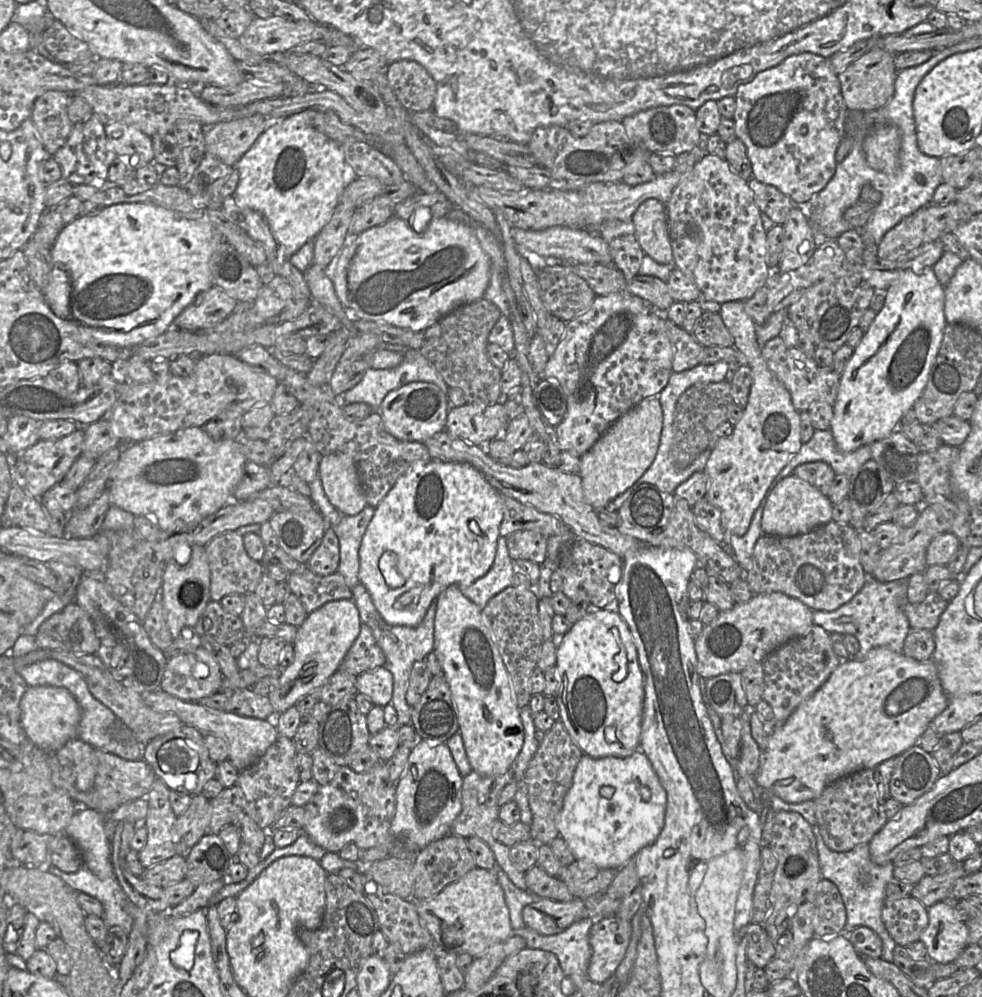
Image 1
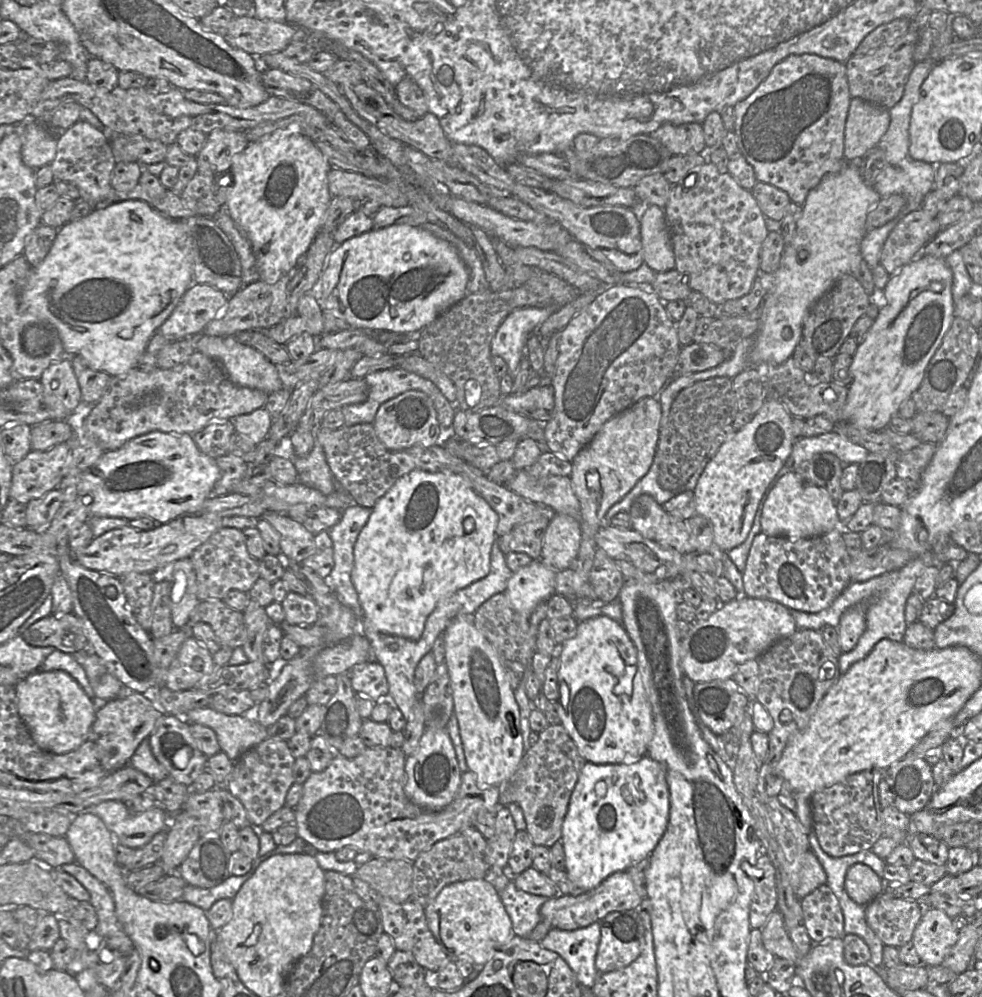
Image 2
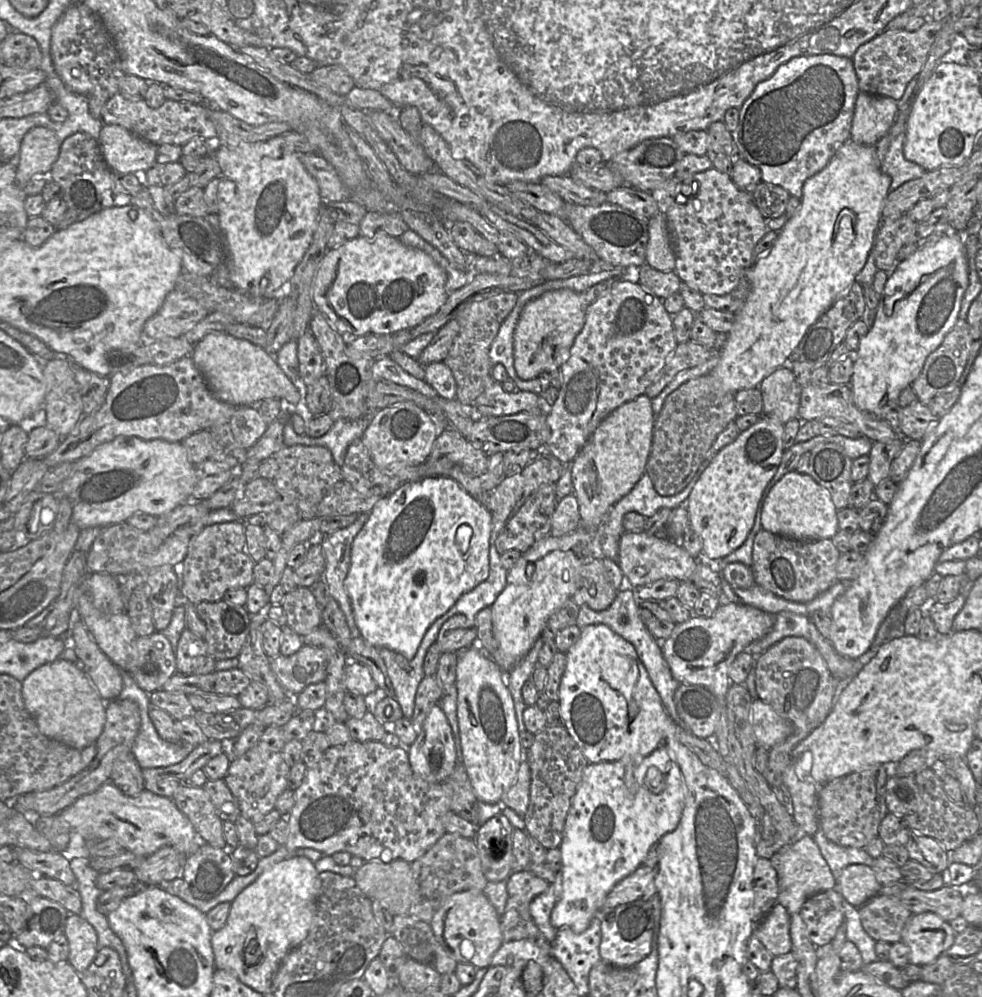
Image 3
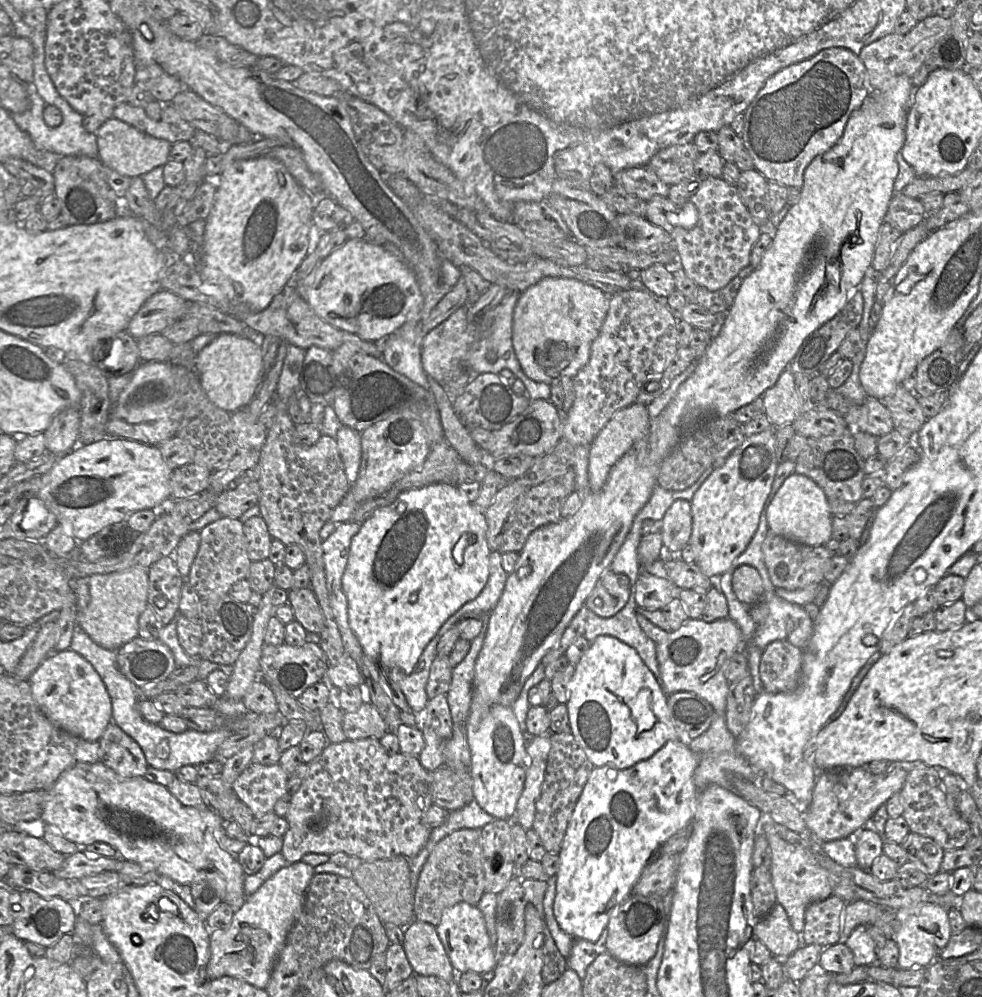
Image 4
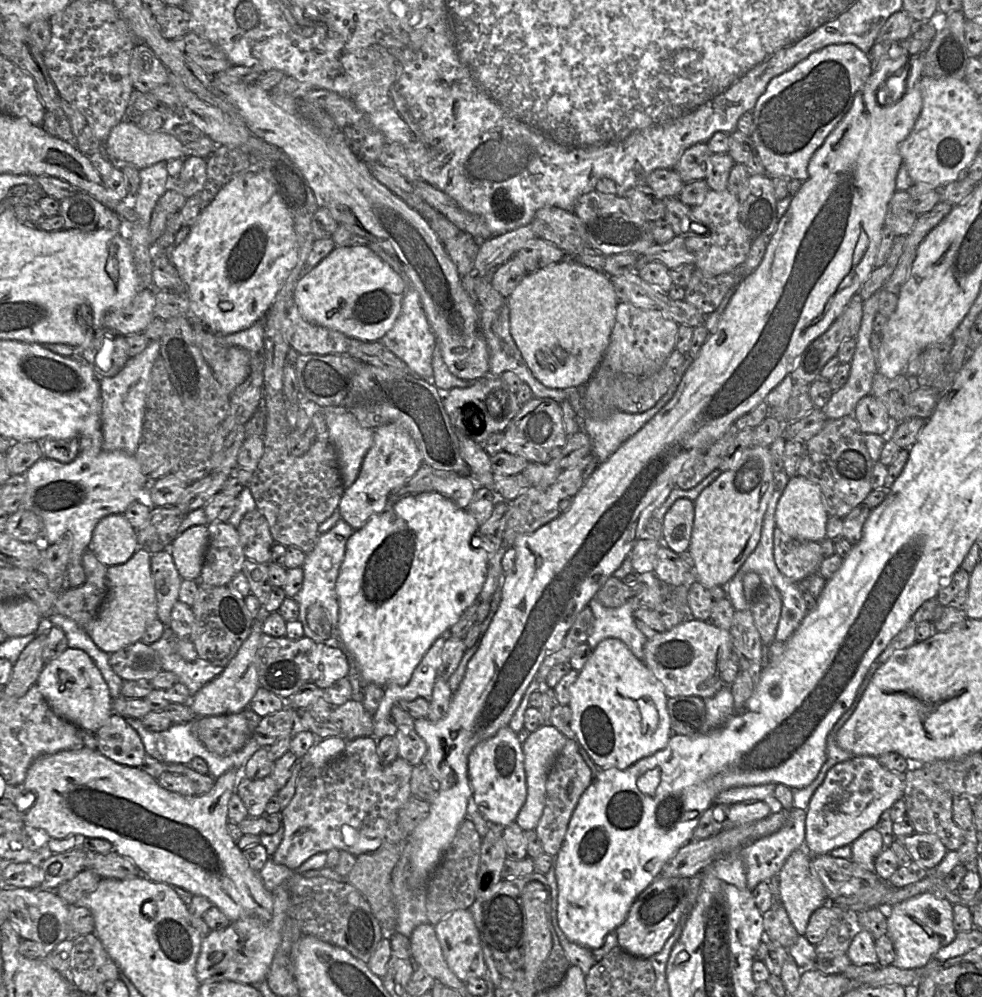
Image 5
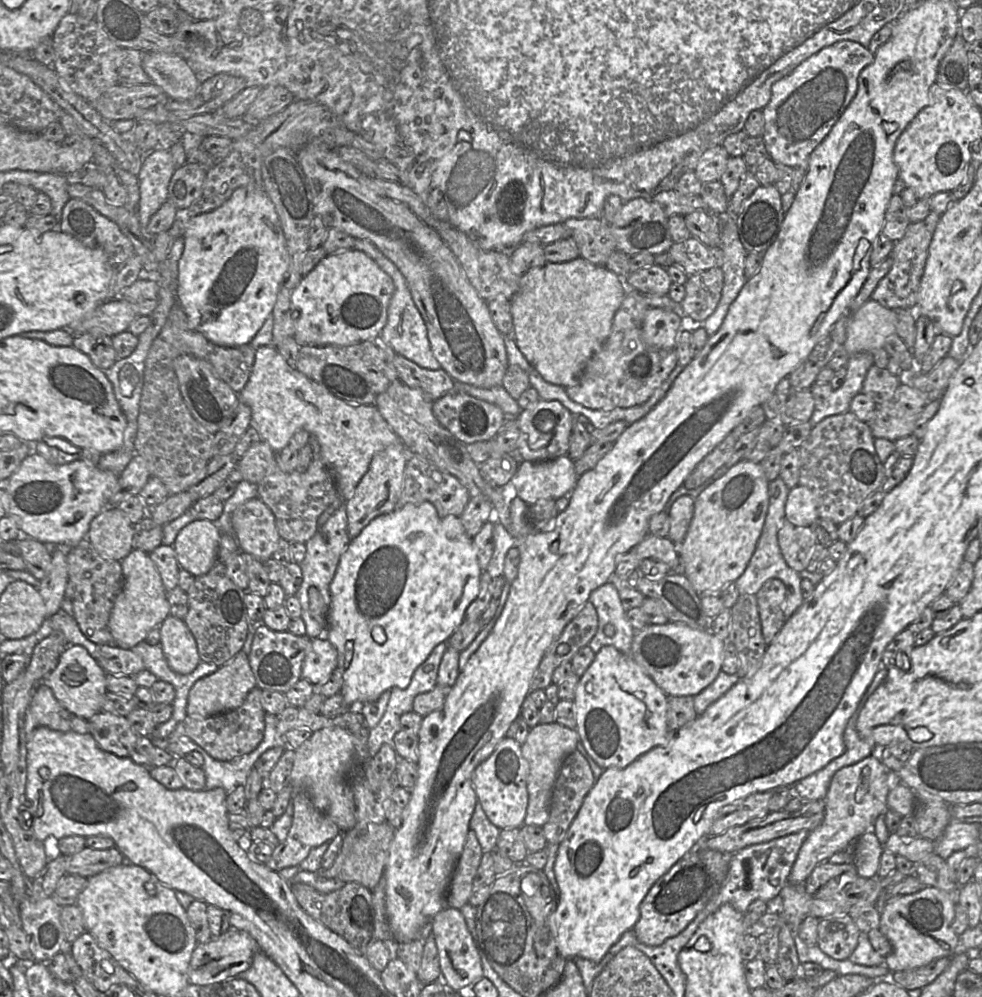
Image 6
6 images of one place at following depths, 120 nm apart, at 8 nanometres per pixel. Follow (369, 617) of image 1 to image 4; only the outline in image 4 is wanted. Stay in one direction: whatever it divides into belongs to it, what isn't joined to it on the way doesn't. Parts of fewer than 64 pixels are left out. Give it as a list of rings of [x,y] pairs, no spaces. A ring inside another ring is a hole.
[[[458,612],[444,622],[437,634],[423,650],[411,674],[405,674],[399,668],[389,670],[392,680],[405,695],[412,712],[421,716],[429,701],[426,684],[429,678],[430,666],[437,657],[437,645],[440,638],[464,618],[466,618],[466,615],[460,615],[460,612]]]

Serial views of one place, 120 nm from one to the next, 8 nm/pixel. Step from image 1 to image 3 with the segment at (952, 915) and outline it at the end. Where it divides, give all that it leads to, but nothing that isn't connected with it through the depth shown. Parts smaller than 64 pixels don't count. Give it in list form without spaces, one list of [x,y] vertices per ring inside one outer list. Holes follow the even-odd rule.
[[[933,912],[912,915],[902,930],[901,942],[910,949],[909,963],[924,966],[935,962],[954,943],[956,932]]]

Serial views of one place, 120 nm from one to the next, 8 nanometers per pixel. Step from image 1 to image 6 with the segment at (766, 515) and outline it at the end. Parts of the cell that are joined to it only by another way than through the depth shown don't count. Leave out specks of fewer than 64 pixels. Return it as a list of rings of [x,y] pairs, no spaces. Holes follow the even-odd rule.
[[[801,485],[791,488],[785,504],[785,519],[795,526],[810,527],[818,518],[812,490]]]

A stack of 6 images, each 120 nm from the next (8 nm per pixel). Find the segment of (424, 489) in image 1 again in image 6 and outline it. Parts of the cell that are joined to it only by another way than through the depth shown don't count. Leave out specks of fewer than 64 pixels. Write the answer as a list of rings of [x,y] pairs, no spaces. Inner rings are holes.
[[[430,502],[406,504],[373,519],[361,533],[352,539],[340,557],[335,575],[330,584],[331,603],[327,615],[327,628],[324,636],[335,647],[338,654],[338,671],[342,677],[340,694],[349,706],[358,706],[365,702],[377,700],[383,692],[392,688],[406,689],[416,668],[431,654],[441,642],[447,642],[454,631],[465,619],[465,611],[478,596],[481,570],[473,539],[468,536],[459,516],[439,517]]]

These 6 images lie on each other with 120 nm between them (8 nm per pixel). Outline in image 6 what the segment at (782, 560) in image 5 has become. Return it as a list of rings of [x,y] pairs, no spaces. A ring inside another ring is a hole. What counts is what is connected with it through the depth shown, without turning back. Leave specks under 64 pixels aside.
[[[785,520],[777,538],[787,565],[798,573],[805,570],[811,559],[812,549],[818,542],[813,530],[810,527],[795,526]]]

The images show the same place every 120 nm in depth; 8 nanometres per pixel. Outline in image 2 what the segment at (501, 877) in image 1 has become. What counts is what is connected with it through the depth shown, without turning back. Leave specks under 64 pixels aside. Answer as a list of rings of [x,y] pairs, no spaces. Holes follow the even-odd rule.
[[[511,880],[500,894],[511,919],[515,935],[528,938],[533,929],[542,922],[541,906],[549,899],[519,890]]]

